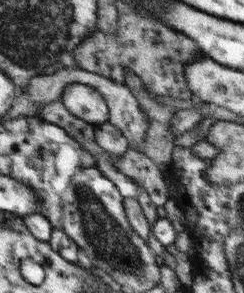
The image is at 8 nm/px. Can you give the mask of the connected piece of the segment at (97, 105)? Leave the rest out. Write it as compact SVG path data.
M70 84L62 93L66 108L76 117L91 124L101 124L110 121L110 111L105 98L84 84Z

